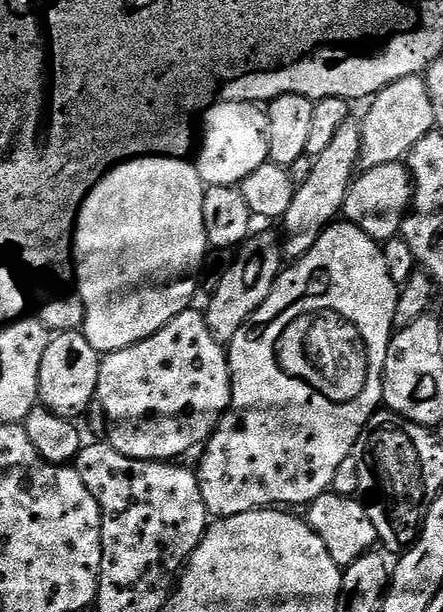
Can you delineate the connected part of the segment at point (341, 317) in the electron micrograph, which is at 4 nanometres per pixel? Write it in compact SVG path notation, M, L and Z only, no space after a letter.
M346 219L328 225L312 249L303 258L288 264L279 274L269 299L257 307L255 314L243 324L241 331L237 331L227 349L227 362L231 368L231 403L227 412L220 417L215 432L207 438L202 450L203 462L197 468L201 499L205 499L205 507L212 518L232 517L264 507L306 507L331 489L337 467L341 467L341 463L352 456L369 419L383 405L383 372L391 338L396 332L395 312L399 291L400 286L395 285L393 275L389 275L383 245Z

